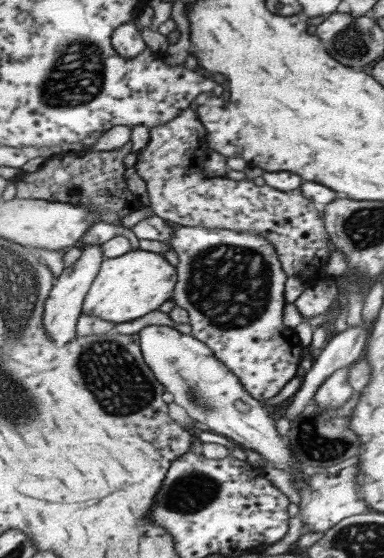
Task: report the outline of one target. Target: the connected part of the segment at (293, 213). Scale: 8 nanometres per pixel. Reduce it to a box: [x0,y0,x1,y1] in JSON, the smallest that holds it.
[135,108,335,286]

